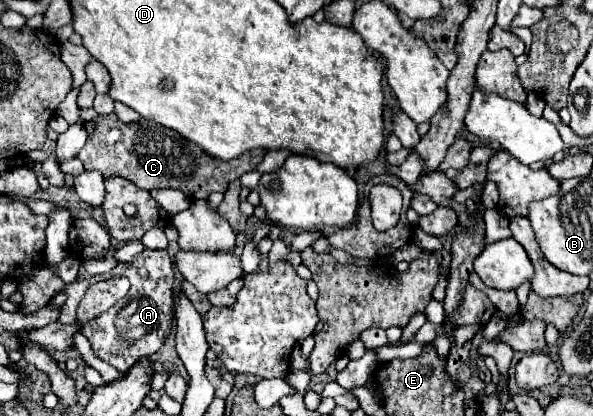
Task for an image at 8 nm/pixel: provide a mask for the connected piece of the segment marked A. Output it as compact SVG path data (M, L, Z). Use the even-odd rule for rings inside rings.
M143 250L131 262L119 262L113 268L113 274L123 274L131 280L129 294L113 308L87 322L81 332L101 360L115 366L119 372L127 372L135 362L155 354L171 330L173 264L167 250Z

